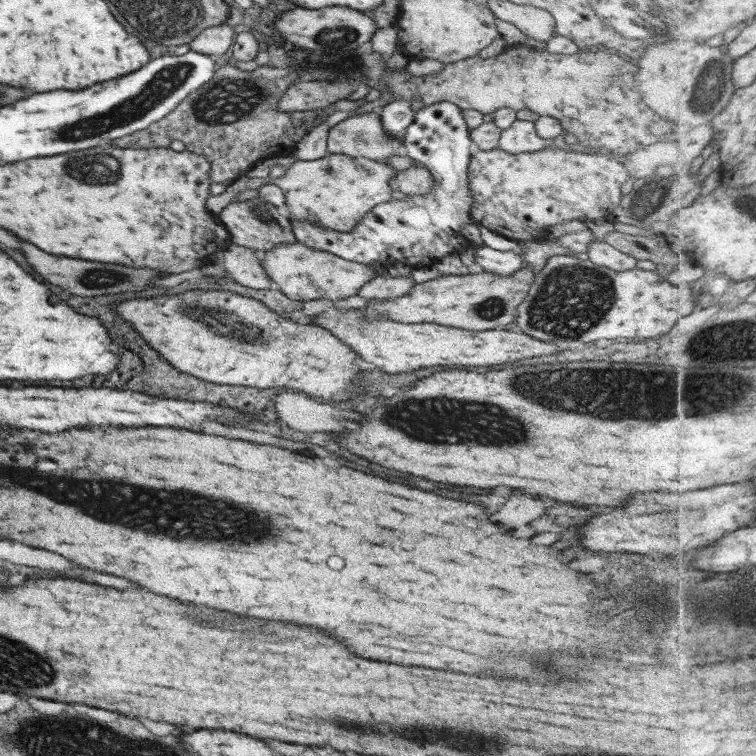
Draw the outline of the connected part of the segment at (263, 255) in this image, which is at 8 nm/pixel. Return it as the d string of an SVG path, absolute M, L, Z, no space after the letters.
M283 242L272 250L259 252L261 263L274 287L280 289L288 298L297 301L340 300L354 296L365 284L377 278L374 269L361 262L344 260L325 250L314 250L299 242Z

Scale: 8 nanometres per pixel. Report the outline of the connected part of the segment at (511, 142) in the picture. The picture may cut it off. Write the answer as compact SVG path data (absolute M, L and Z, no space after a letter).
M516 119L501 131L499 147L510 154L533 153L548 146L549 141L540 138L535 131L535 121Z

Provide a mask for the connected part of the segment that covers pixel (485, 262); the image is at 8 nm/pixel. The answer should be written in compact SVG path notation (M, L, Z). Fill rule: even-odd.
M485 244L478 246L476 249L475 262L480 264L484 271L498 276L514 274L525 264L520 253L495 250Z

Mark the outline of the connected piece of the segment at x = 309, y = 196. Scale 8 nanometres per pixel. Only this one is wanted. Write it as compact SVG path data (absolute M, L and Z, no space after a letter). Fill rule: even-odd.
M329 153L318 160L297 160L287 168L284 176L274 178L272 182L284 191L286 202L282 210L290 222L296 219L312 221L315 225L349 233L360 222L360 219L364 218L364 215L378 203L392 199L393 188L389 182L396 175L395 168L386 163L376 162L362 156L354 158L345 154Z

